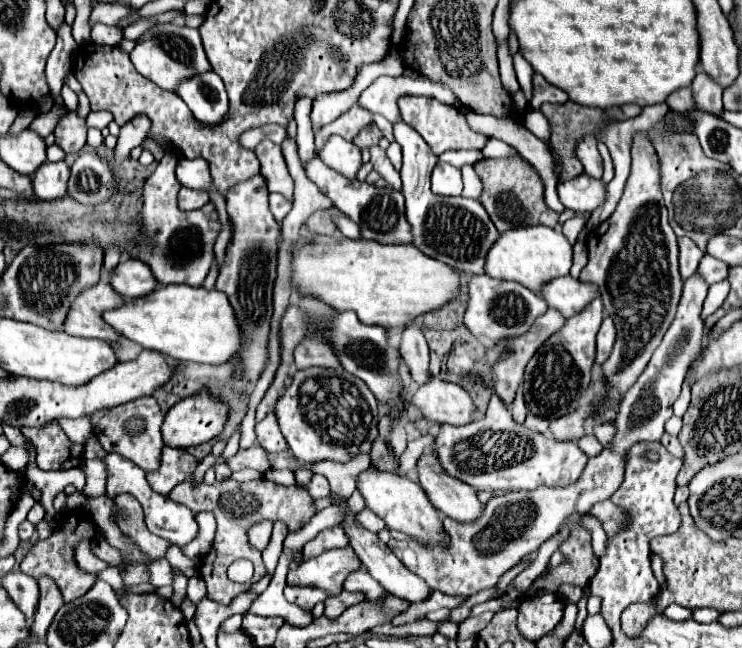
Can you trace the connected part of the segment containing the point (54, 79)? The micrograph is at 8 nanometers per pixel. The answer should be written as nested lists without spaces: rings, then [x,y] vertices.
[[[62,24],[58,32],[58,42],[54,46],[54,52],[48,56],[48,64],[46,64],[46,82],[50,86],[50,96],[54,98],[60,98],[62,82],[72,72],[72,56],[76,48],[78,44],[70,34],[70,26]]]

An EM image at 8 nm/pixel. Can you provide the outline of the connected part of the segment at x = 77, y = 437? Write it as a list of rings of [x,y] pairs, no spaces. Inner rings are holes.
[[[82,416],[76,420],[62,420],[60,426],[74,444],[86,444],[88,438],[92,436],[92,422],[88,416]]]

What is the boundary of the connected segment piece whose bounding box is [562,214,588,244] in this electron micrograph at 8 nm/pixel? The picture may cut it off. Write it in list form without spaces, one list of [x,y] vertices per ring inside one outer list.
[[[574,216],[574,218],[570,218],[570,220],[566,220],[564,224],[562,224],[562,232],[564,232],[564,236],[570,240],[570,244],[574,244],[576,242],[576,236],[578,236],[578,232],[586,226],[586,216]]]

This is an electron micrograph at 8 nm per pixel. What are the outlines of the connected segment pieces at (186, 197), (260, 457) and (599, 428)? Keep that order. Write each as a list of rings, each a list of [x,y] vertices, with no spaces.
[[[182,188],[180,194],[178,194],[178,206],[184,212],[190,212],[190,210],[204,206],[204,204],[208,204],[208,200],[210,200],[208,192],[196,192],[196,190],[190,190],[190,188]]]
[[[254,444],[252,448],[240,450],[234,456],[226,458],[226,464],[230,470],[244,470],[244,468],[254,468],[258,472],[268,470],[268,460],[266,460],[266,450],[260,448],[260,444]]]
[[[596,424],[594,426],[594,436],[604,444],[608,446],[612,436],[614,436],[614,424]]]

